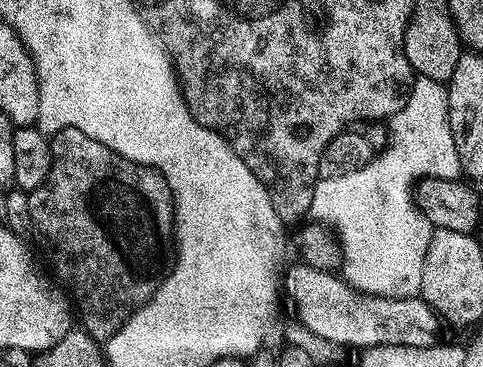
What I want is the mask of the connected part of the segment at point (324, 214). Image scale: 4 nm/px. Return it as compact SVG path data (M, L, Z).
M416 77L412 82L410 95L406 99L406 107L402 107L402 111L398 111L390 118L387 128L388 146L382 152L375 154L372 162L358 171L350 171L350 175L337 176L340 181L348 181L348 189L340 189L344 197L336 197L340 205L332 209L332 197L328 197L328 205L320 209L320 205L316 205L316 200L311 198L308 211L319 222L332 224L338 232L339 241L343 247L342 276L349 285L370 295L414 297L420 292L422 267L426 263L426 251L430 247L434 228L416 210L416 203L412 199L414 182L421 177L455 181L462 173L458 147L454 147L454 135L450 135L447 84L434 79Z

